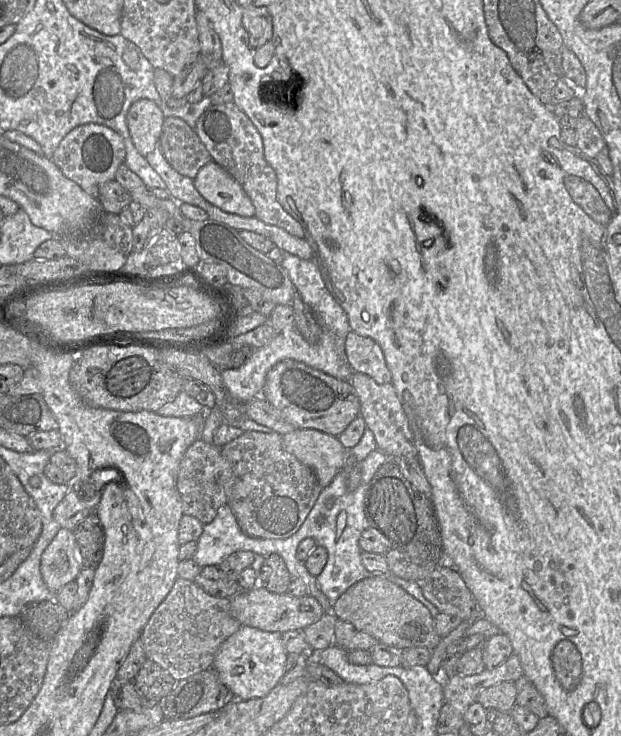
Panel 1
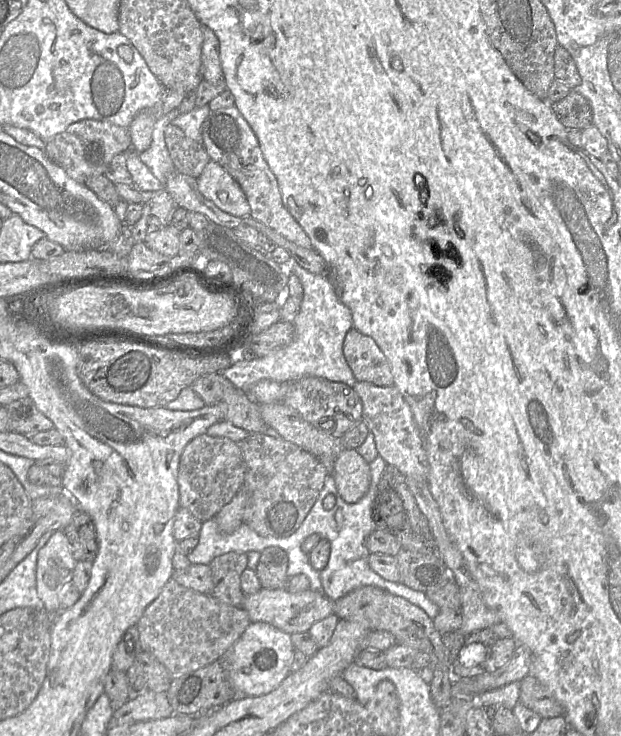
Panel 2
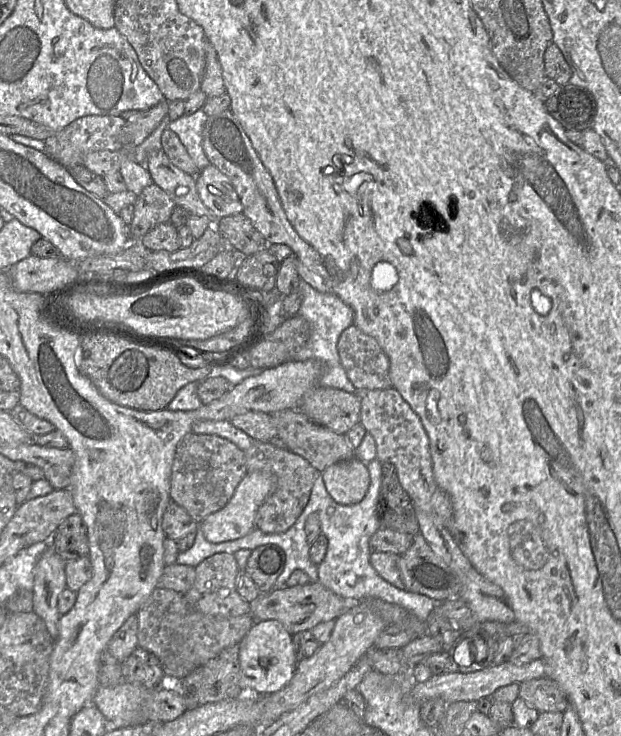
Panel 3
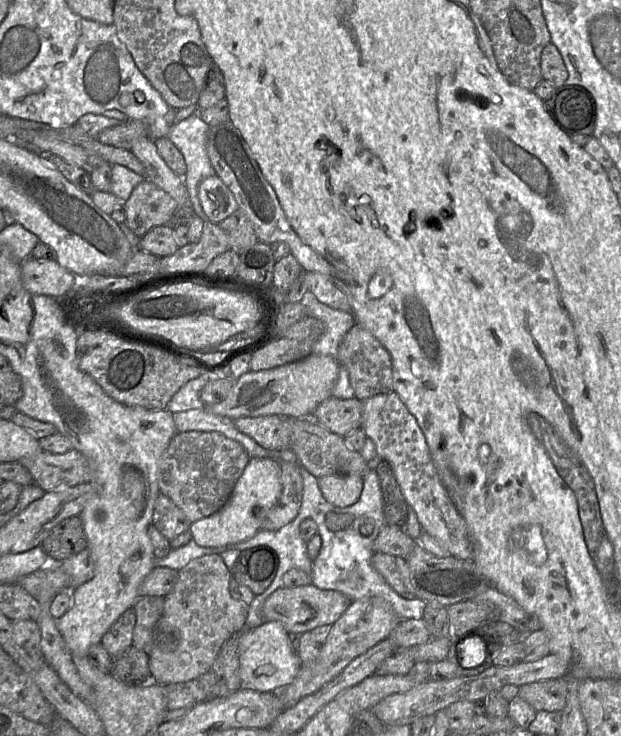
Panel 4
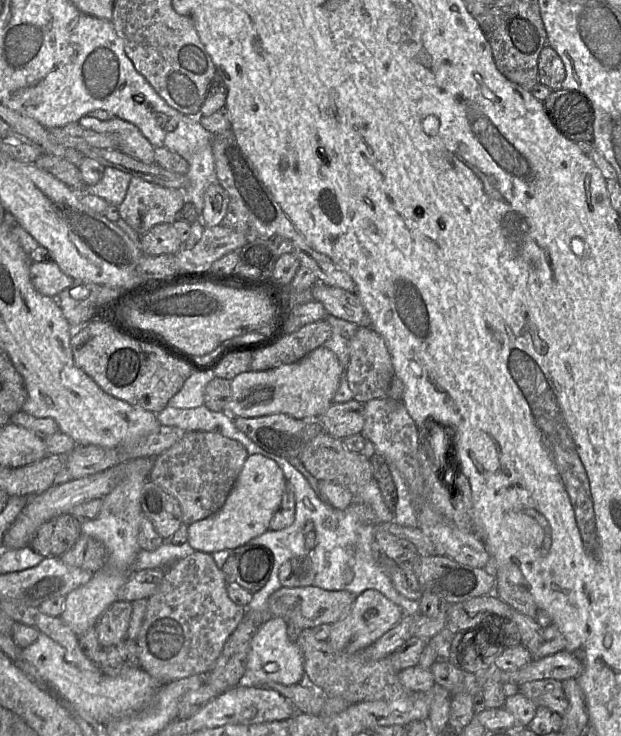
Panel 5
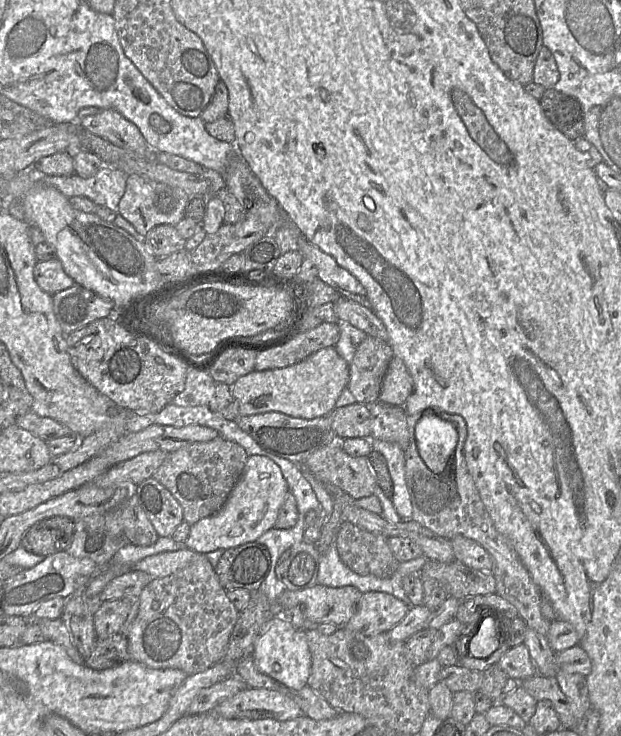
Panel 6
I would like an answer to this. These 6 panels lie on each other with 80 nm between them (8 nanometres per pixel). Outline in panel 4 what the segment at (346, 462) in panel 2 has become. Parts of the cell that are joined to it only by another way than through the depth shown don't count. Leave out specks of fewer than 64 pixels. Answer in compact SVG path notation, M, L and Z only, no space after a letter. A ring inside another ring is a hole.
M329 475L318 478L319 488L331 505L345 508L355 504L363 489L363 477L358 475Z

